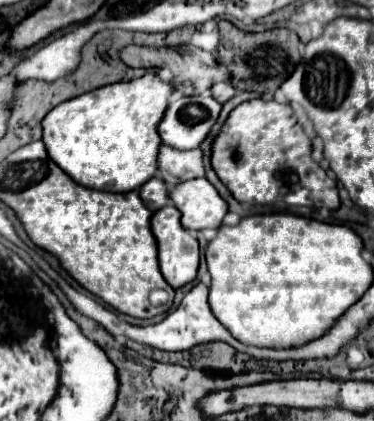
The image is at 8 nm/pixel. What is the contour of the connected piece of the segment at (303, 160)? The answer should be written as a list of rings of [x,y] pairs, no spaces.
[[[252,99],[240,103],[236,109],[232,109],[220,133],[212,139],[210,151],[212,151],[210,165],[214,173],[232,193],[232,197],[240,203],[248,203],[248,205],[286,203],[286,205],[306,205],[306,207],[326,205],[332,211],[340,207],[336,181],[332,181],[326,175],[326,171],[320,169],[320,165],[310,157],[310,139],[304,135],[302,127],[296,123],[290,105],[286,103],[264,101],[264,99]]]

